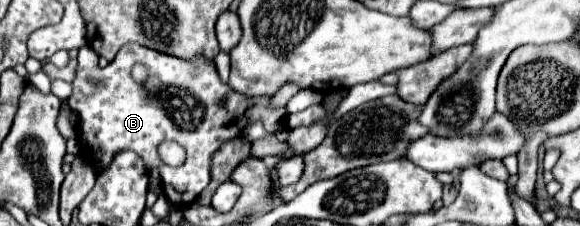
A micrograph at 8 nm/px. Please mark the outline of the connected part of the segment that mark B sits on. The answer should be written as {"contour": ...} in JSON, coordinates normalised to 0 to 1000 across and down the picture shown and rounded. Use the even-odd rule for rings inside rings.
{"contour":[[[222,190],[209,208],[202,252],[181,305],[167,296],[167,243],[150,199],[136,217],[133,261],[136,288],[133,341],[126,358],[126,420],[119,438],[119,473],[136,509],[136,624],[143,633],[143,677],[150,677],[150,695],[160,704],[167,757],[181,739],[202,668],[226,659],[240,677],[240,695],[250,712],[257,748],[274,739],[281,845],[288,854],[288,881],[305,916],[329,907],[343,872],[343,854],[360,819],[367,677],[384,633],[416,606],[419,580],[436,544],[453,544],[460,580],[478,580],[488,562],[495,509],[491,473],[467,465],[471,420],[422,429],[395,376],[384,376],[378,358],[371,270],[350,261],[350,243],[343,243],[336,279],[302,243],[253,217],[240,190]],[[240,270],[250,279],[260,314],[260,341],[250,385],[240,385],[226,350],[226,296]],[[381,429],[391,447],[388,473],[374,465]],[[326,438],[333,438],[340,473],[347,473],[347,535],[333,553],[333,571],[326,571]],[[281,624],[302,624],[319,659],[322,704],[312,739],[295,739],[278,712],[274,642]]]}

